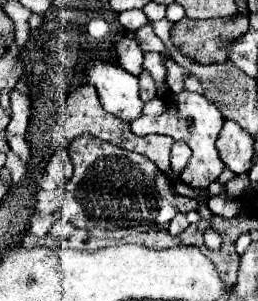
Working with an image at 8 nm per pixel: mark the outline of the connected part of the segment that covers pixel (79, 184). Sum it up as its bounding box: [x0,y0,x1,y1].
[59,134,199,228]

